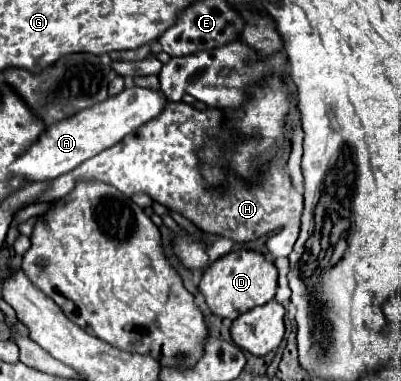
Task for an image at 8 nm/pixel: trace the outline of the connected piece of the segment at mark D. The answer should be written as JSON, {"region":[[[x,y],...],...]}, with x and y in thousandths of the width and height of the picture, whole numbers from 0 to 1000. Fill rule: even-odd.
{"region":[[[594,648],[574,659],[569,669],[539,680],[534,690],[524,690],[509,706],[504,738],[494,753],[534,827],[589,837],[594,827],[678,790],[688,769],[688,748],[693,748],[688,732],[693,732],[693,711],[683,690],[673,690],[648,659]]]}

